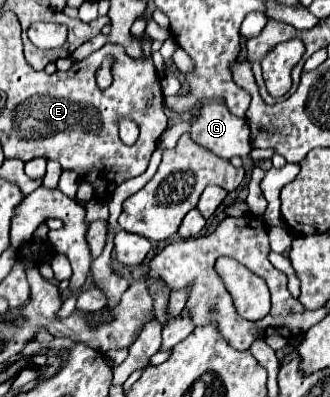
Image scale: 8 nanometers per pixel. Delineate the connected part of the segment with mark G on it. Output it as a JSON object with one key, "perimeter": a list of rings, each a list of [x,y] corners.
{"perimeter":[[[213,101],[201,105],[197,117],[191,121],[189,135],[195,143],[223,159],[235,155],[247,157],[251,153],[247,121],[233,115],[225,103]]]}

